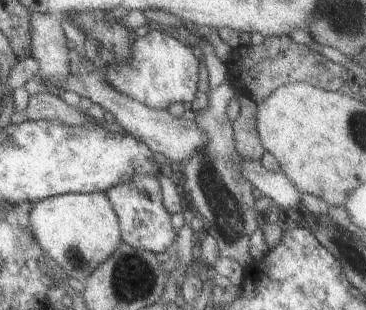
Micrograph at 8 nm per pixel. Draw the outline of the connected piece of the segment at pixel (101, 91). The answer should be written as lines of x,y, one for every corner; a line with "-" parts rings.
106,65
93,72
82,70
80,74
69,73
66,80
62,82
62,93
70,90
82,98
88,98
100,106
105,113
111,113
114,116
114,124
118,127
122,126
124,133
142,140
152,152
160,152
173,162
183,163
190,160
196,150
202,150
208,144
206,134
196,126
196,122
187,120
185,117
175,117
167,109
148,108
148,106
124,96
122,92
116,92
112,86
106,84
104,70
106,70

